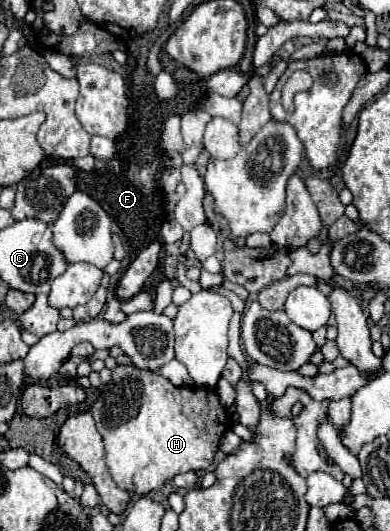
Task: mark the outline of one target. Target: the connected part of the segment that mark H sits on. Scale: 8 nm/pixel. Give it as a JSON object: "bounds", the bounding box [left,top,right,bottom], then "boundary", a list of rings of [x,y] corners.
{"bounds":[92,366,228,496],"boundary":[[[134,366],[114,368],[110,384],[104,386],[102,394],[92,406],[92,416],[96,420],[98,432],[102,434],[106,448],[106,464],[110,468],[114,482],[122,490],[128,490],[130,494],[136,492],[140,496],[162,488],[176,474],[190,470],[194,472],[206,470],[214,460],[222,434],[228,430],[228,414],[222,408],[216,390],[208,388],[192,390],[186,386],[174,386],[168,378]]]}

